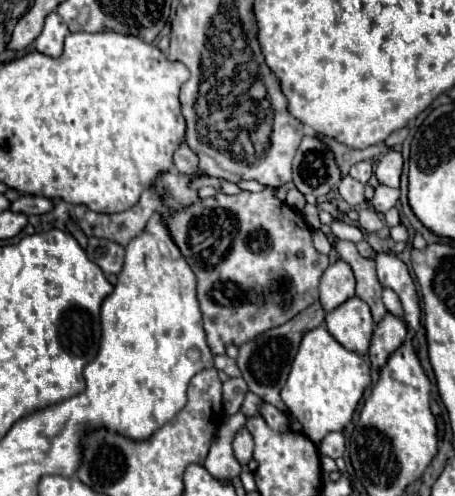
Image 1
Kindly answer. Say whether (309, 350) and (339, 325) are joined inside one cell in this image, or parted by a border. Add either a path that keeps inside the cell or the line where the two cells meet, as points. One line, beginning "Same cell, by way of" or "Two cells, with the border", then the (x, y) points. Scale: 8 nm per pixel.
Two cells, with the border (324, 325), (344, 347), (347, 347), (347, 350), (355, 351), (361, 356), (367, 356)

